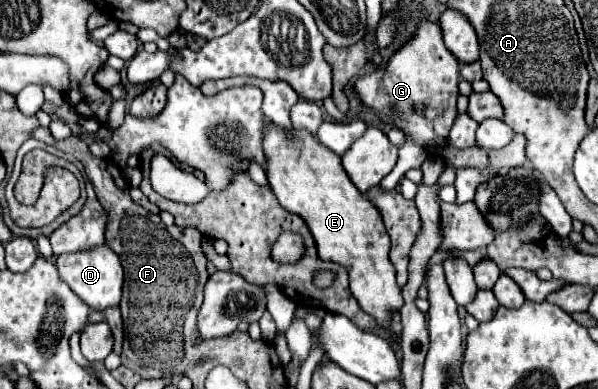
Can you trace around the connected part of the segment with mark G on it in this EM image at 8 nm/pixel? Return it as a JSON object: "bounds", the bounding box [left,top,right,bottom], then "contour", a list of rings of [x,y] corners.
{"bounds":[355,18,459,148],"contour":[[[421,18],[413,40],[405,42],[393,52],[383,72],[369,72],[359,76],[355,92],[363,106],[375,108],[391,116],[395,126],[409,134],[417,146],[429,148],[431,142],[447,140],[449,128],[457,118],[459,96],[459,60],[445,48],[441,28],[437,22]]]}

